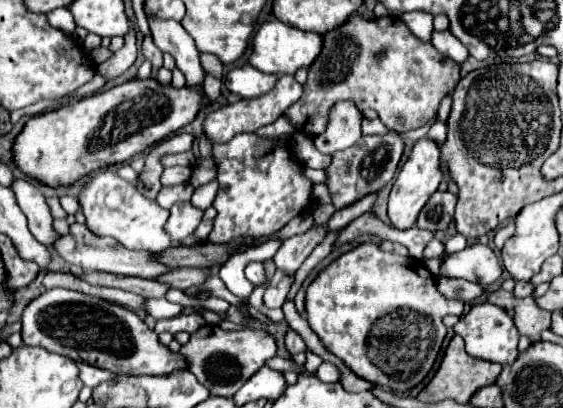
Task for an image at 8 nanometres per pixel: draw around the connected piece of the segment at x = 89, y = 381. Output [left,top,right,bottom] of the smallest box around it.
[76,362,116,388]

